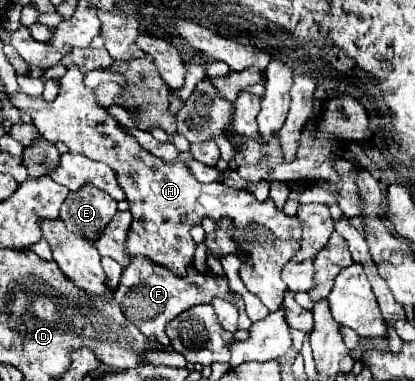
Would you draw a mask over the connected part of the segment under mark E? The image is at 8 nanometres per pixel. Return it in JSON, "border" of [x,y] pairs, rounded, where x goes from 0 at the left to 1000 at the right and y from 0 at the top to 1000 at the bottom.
{"border":[[[205,483],[186,504],[166,504],[142,551],[142,572],[171,609],[200,614],[210,630],[234,630],[277,556],[282,530],[263,509],[224,483]]]}

